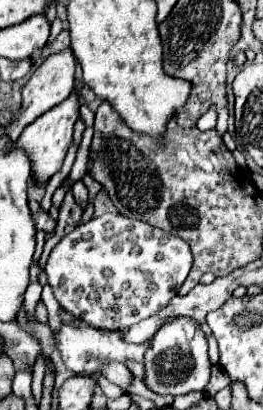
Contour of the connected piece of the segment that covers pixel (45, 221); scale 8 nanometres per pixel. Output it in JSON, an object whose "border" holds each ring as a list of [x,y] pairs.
{"border":[[[29,201],[29,207],[31,207],[33,219],[35,219],[35,223],[37,223],[37,229],[39,229],[39,231],[45,231],[45,233],[53,233],[53,229],[55,229],[55,219],[51,219],[51,215],[41,209],[39,201]]]}

